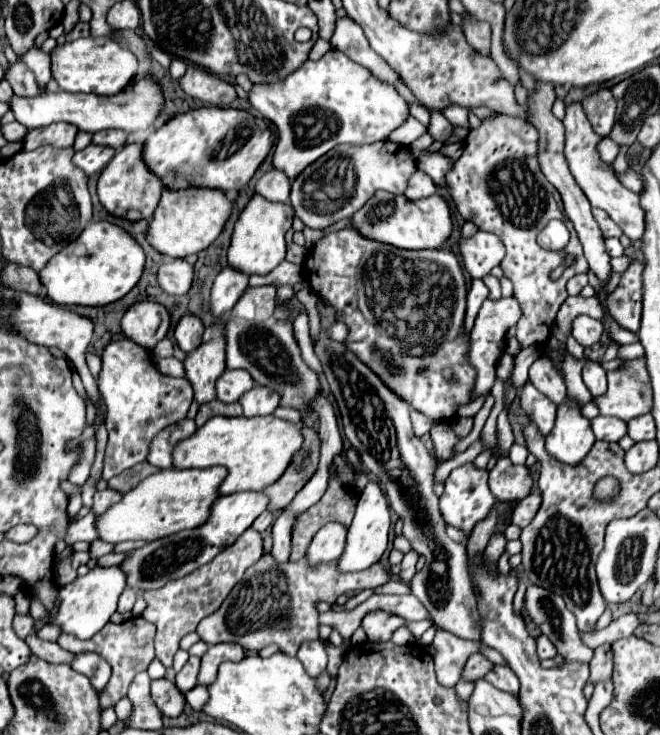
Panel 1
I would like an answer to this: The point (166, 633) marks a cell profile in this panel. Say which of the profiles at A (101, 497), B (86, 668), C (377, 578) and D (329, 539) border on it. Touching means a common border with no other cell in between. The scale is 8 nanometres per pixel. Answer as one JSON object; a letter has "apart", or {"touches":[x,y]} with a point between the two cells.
{"A":"apart","B":"apart","C":{"touches":[229,592]},"D":"apart"}

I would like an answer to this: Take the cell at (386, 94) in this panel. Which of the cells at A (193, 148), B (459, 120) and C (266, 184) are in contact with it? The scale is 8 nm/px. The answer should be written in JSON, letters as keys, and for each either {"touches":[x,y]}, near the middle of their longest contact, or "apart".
{"A":{"touches":[264,118]},"B":"apart","C":{"touches":[283,172]}}

